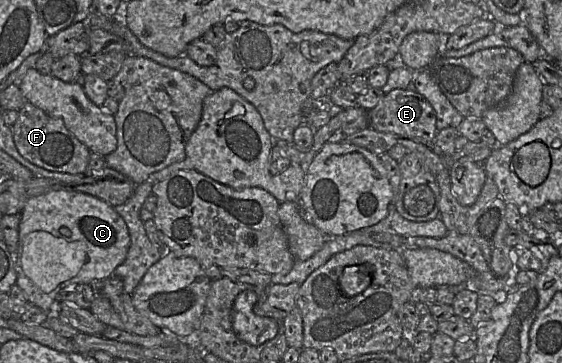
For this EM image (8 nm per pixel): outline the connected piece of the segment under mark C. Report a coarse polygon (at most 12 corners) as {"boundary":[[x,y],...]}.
{"boundary":[[76,191],[28,199],[16,285],[50,315],[114,275],[130,235]]}

